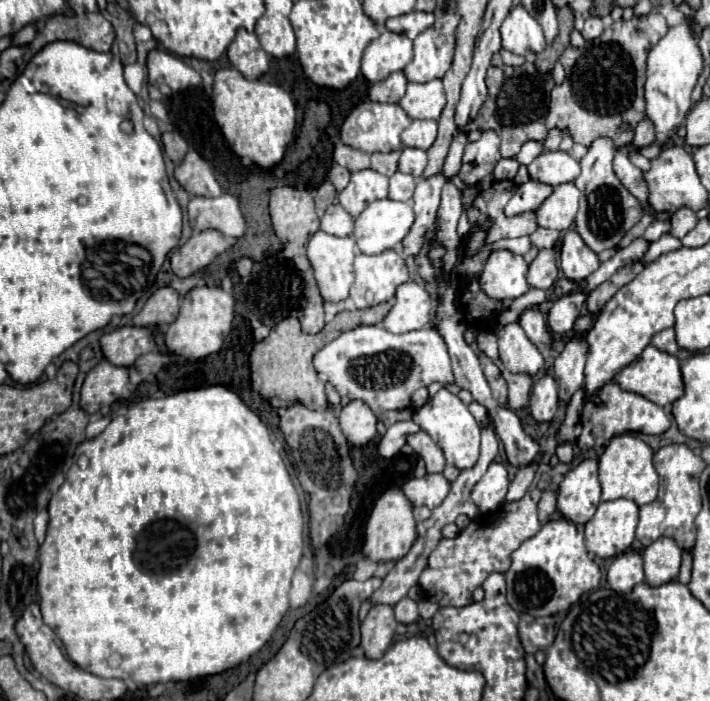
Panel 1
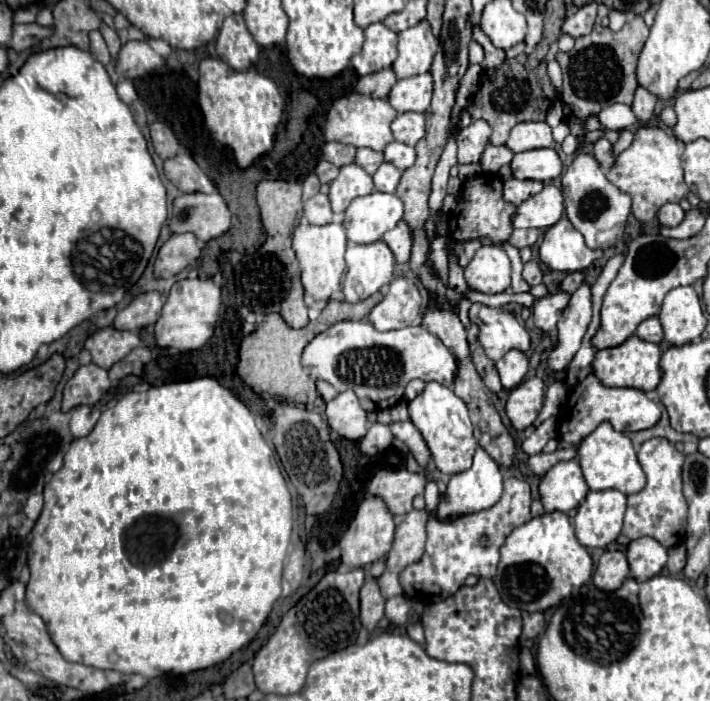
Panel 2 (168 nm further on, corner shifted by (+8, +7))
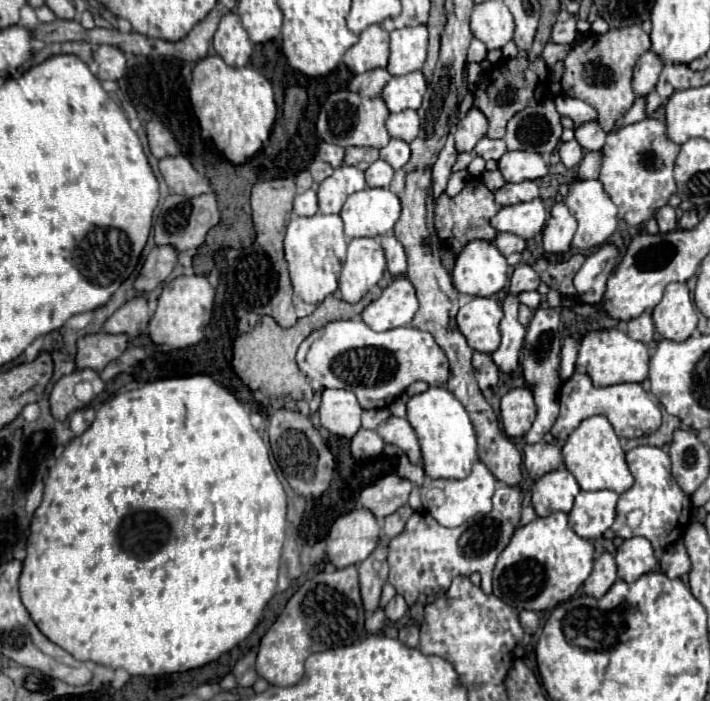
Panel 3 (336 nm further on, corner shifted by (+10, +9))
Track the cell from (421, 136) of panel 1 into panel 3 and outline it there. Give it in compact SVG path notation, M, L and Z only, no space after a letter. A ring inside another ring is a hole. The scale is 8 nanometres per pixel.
M404 109L400 113L390 113L386 119L386 129L394 139L410 143L420 131L418 109Z

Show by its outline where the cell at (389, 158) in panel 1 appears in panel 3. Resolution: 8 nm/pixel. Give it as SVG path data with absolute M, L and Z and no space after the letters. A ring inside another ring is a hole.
M348 147L346 155L344 155L344 163L358 167L358 169L366 169L368 165L372 165L378 159L378 149L372 147Z

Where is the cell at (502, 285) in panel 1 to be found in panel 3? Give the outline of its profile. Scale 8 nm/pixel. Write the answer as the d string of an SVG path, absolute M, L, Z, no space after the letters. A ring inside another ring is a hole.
M488 241L468 243L454 261L452 285L458 293L490 297L508 283L508 263L504 255Z

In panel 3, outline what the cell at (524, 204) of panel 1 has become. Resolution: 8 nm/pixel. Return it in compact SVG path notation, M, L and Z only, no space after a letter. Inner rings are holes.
M522 181L522 183L506 183L504 187L500 187L496 193L496 203L498 205L516 205L516 203L524 203L530 199L538 197L538 185L534 181Z

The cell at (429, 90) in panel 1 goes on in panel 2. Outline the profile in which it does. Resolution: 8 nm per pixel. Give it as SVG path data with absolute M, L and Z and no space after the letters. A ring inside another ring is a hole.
M430 73L398 79L388 95L390 105L398 113L406 113L406 111L424 113L430 105L430 99L432 99L432 75Z

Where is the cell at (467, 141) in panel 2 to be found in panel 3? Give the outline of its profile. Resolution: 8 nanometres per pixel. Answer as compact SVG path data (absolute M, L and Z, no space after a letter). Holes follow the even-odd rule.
M472 107L456 125L454 131L454 139L456 139L456 149L462 151L472 151L474 145L478 143L478 139L482 139L486 135L488 123L486 117L480 109Z

